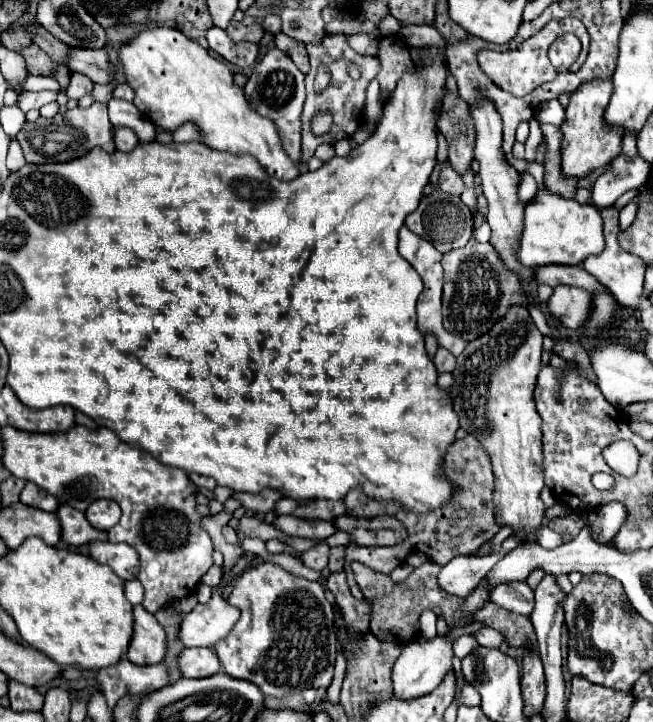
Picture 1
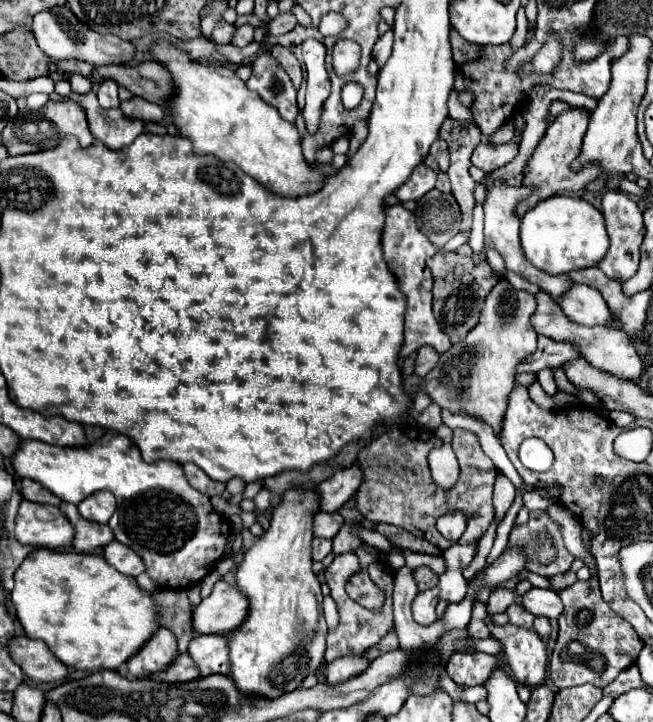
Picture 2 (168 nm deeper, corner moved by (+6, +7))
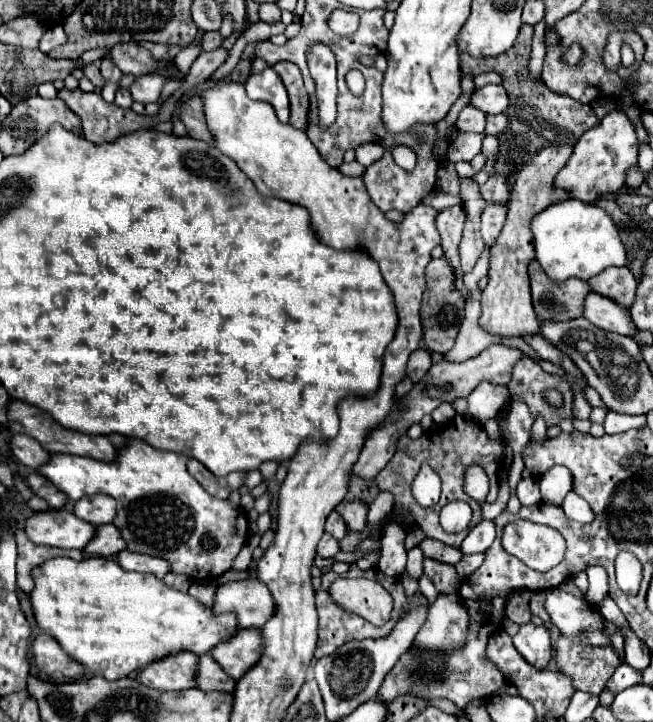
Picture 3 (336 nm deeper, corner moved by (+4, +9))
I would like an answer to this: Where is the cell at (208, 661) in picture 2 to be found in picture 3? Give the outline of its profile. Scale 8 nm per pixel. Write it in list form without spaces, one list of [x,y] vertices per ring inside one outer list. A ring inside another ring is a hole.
[[[257,628],[239,630],[235,638],[231,638],[231,642],[223,642],[223,646],[211,650],[211,656],[235,680],[239,680],[251,666],[255,666],[261,654],[263,654],[263,634]]]

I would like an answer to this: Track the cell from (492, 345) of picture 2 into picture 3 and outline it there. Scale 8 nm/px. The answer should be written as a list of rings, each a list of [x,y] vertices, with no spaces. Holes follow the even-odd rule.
[[[565,146],[565,150],[541,150],[535,156],[535,162],[531,166],[523,166],[523,170],[517,174],[517,182],[511,190],[511,198],[507,204],[507,220],[505,226],[491,246],[489,254],[489,284],[481,294],[481,328],[493,334],[501,336],[521,336],[521,334],[535,334],[539,332],[539,322],[535,318],[533,306],[531,306],[531,290],[529,290],[529,276],[527,268],[531,260],[535,260],[535,248],[533,248],[533,232],[531,232],[531,220],[543,212],[545,208],[563,202],[567,194],[563,190],[553,188],[555,174],[565,166],[567,158],[571,156],[571,146]]]

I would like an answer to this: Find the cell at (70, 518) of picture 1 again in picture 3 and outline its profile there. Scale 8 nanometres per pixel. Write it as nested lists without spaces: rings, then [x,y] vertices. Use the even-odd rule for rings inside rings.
[[[107,524],[107,526],[97,528],[95,538],[87,544],[87,548],[83,552],[91,554],[91,556],[95,556],[95,554],[97,556],[113,556],[125,548],[127,548],[127,544],[123,542],[119,530],[113,524]]]

